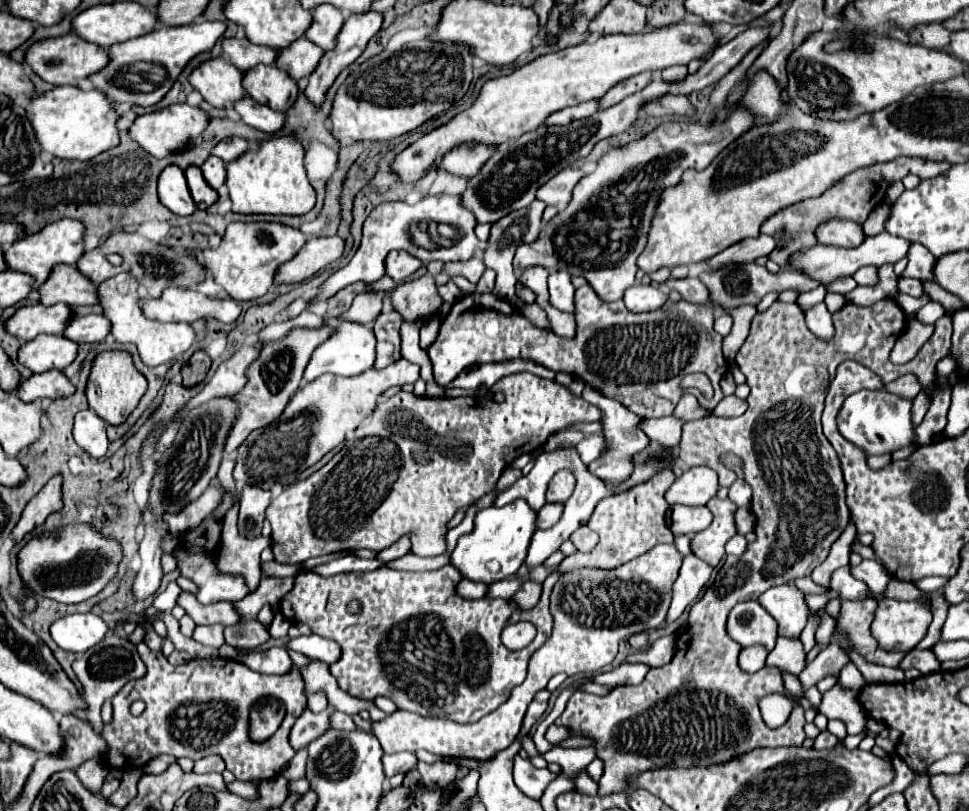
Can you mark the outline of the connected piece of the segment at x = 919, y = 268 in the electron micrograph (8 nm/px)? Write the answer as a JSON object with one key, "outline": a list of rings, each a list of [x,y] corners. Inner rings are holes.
{"outline":[[[912,244],[908,252],[908,266],[904,270],[904,276],[934,282],[934,274],[932,274],[934,264],[936,258],[922,244]]]}

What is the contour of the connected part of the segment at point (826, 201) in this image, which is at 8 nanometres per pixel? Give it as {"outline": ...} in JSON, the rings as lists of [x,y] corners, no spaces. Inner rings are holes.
{"outline":[[[896,158],[892,162],[884,162],[884,164],[876,164],[876,166],[870,166],[870,168],[860,168],[848,176],[844,176],[840,182],[836,182],[836,186],[828,188],[824,194],[820,194],[818,198],[808,198],[804,202],[798,202],[798,204],[792,204],[780,212],[776,212],[772,218],[768,218],[762,226],[806,226],[806,232],[798,232],[796,238],[792,238],[790,242],[786,242],[780,250],[776,248],[770,258],[780,258],[780,266],[782,268],[788,268],[790,266],[790,256],[794,252],[800,252],[800,250],[808,250],[816,244],[816,238],[814,238],[814,228],[828,220],[828,218],[844,218],[844,220],[852,220],[856,224],[864,224],[864,220],[868,218],[868,214],[884,200],[884,194],[886,194],[886,188],[896,182],[896,180],[902,180],[906,174],[914,172],[916,176],[920,176],[922,180],[926,178],[934,178],[938,174],[944,174],[946,170],[950,168],[948,162],[932,162],[932,160],[924,160],[924,158]]]}

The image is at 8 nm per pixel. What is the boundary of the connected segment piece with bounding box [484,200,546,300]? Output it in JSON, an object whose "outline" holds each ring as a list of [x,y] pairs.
{"outline":[[[534,200],[530,206],[526,206],[524,210],[514,210],[512,214],[508,214],[506,218],[502,218],[500,222],[494,222],[492,224],[492,234],[490,234],[490,240],[488,240],[488,250],[484,254],[484,264],[486,268],[492,268],[496,272],[496,284],[494,284],[494,294],[496,298],[504,298],[504,300],[510,300],[514,294],[516,294],[516,274],[514,274],[514,268],[512,268],[512,258],[514,258],[514,252],[520,244],[530,244],[538,238],[538,232],[540,232],[540,222],[542,222],[542,212],[544,212],[546,204],[540,202],[540,200]]]}

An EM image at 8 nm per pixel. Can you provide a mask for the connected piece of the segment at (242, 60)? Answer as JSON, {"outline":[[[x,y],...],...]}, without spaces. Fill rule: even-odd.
{"outline":[[[238,38],[224,40],[222,48],[224,48],[224,54],[230,58],[230,62],[238,70],[242,70],[242,72],[252,70],[258,64],[272,66],[276,62],[276,58],[278,58],[278,50],[268,48],[268,46],[252,44],[252,42],[248,42],[248,38],[242,38],[242,40],[238,40]]]}

